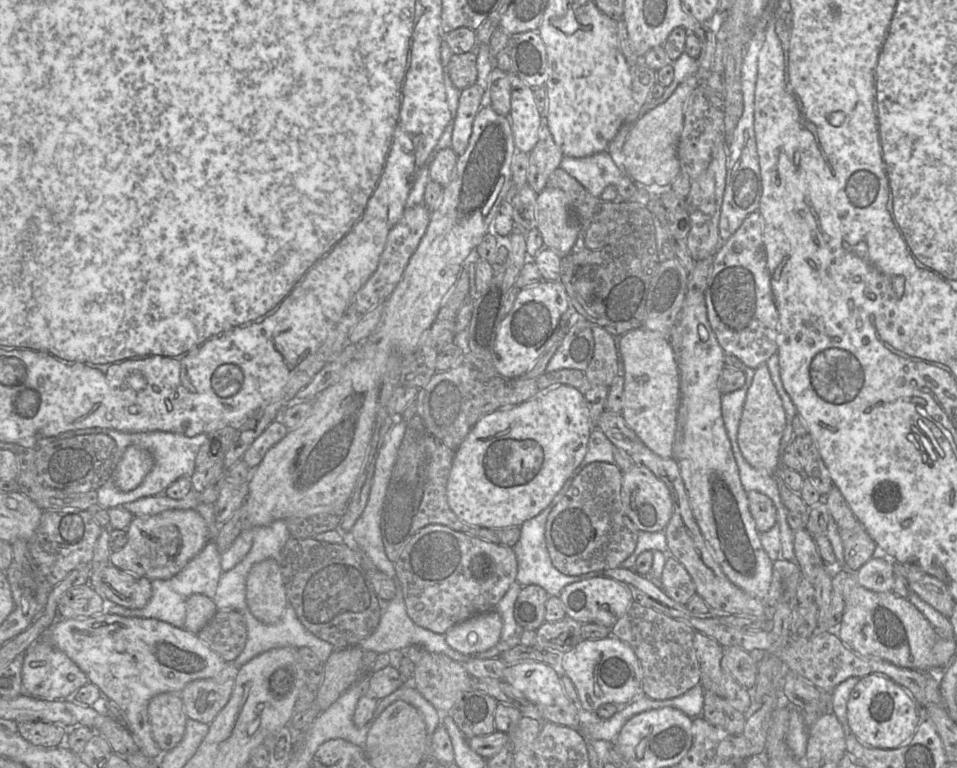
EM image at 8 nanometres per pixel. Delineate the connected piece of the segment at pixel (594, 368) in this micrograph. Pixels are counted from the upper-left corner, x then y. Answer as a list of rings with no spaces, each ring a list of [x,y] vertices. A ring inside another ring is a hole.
[[[592,326],[594,352],[584,374],[587,387],[610,387],[619,375],[616,338],[599,326]]]

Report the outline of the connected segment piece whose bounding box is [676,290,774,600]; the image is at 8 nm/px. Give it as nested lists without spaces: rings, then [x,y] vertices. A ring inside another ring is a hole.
[[[688,290],[676,325],[681,335],[681,350],[677,360],[681,403],[687,413],[682,450],[677,463],[690,507],[724,574],[747,593],[764,600],[771,585],[774,561],[761,544],[724,425],[719,378],[725,367],[725,352],[708,321],[705,293]],[[699,325],[704,326],[707,340],[700,339]]]

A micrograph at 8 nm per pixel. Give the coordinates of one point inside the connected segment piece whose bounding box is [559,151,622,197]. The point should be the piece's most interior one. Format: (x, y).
(595, 172)

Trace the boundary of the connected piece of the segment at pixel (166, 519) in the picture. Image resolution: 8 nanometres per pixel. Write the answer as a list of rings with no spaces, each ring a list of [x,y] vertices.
[[[174,509],[154,516],[135,516],[126,531],[128,541],[122,549],[111,553],[110,563],[150,581],[174,577],[201,552],[209,540],[207,524],[194,510]]]

